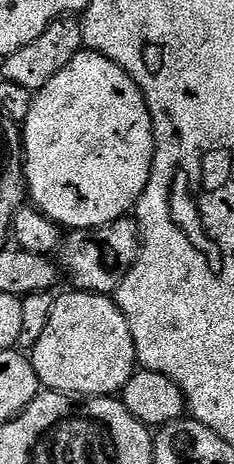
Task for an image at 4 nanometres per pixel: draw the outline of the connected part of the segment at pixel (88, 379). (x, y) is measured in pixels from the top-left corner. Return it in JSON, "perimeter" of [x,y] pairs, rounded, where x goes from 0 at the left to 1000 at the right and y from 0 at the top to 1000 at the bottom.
{"perimeter":[[[295,625],[295,636],[274,636],[261,644],[244,642],[222,655],[214,692],[197,692],[197,711],[179,716],[179,726],[162,726],[162,744],[132,750],[128,772],[145,795],[162,804],[175,828],[209,843],[265,843],[282,851],[329,856],[479,856],[500,847],[526,845],[538,821],[556,821],[568,800],[585,797],[581,754],[573,752],[573,726],[556,718],[556,700],[538,683],[513,672],[496,657],[491,642],[453,636],[389,636],[380,627]]]}

